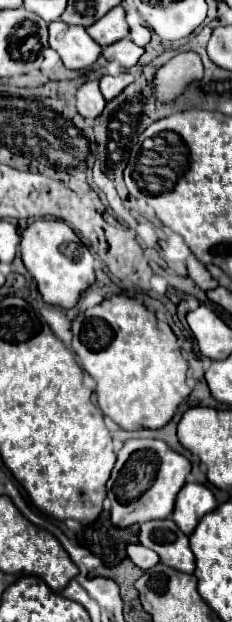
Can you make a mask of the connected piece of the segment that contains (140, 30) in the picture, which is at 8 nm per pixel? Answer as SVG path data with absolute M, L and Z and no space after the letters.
M134 25L134 27L130 29L130 39L132 39L136 45L146 47L148 41L150 41L150 29L144 27L144 25Z

